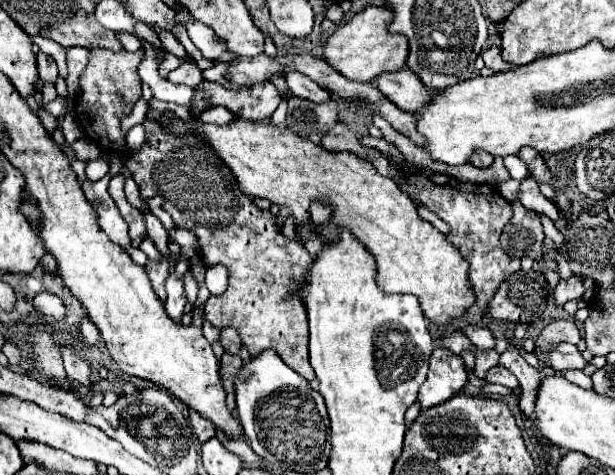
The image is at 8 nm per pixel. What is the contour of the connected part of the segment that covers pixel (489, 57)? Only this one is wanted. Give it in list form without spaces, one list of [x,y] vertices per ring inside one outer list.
[[[492,46],[482,53],[482,59],[486,63],[486,67],[494,69],[494,71],[508,71],[514,69],[514,65],[508,65],[506,61],[502,61],[501,47]]]

